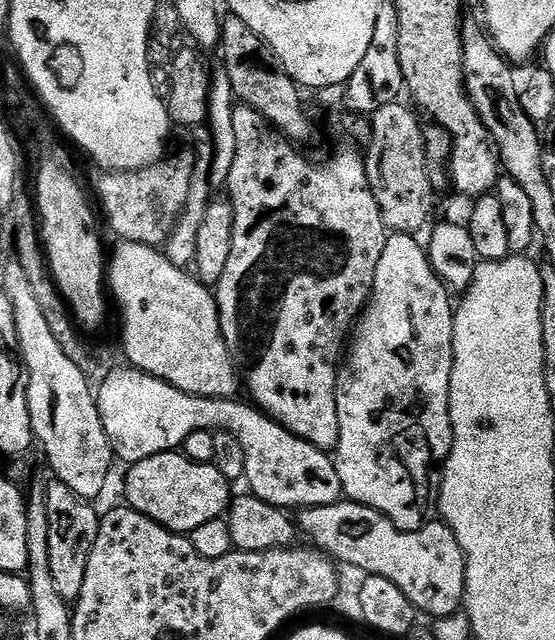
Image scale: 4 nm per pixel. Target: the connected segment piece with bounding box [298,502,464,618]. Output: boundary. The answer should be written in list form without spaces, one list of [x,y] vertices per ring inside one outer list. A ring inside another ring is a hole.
[[[351,502],[305,508],[299,516],[299,531],[303,535],[305,532],[313,540],[309,541],[325,556],[341,565],[349,564],[361,574],[389,579],[402,590],[417,613],[424,615],[425,612],[431,618],[439,618],[461,611],[464,555],[447,524],[429,522],[422,528],[405,530],[397,528],[378,510]]]

